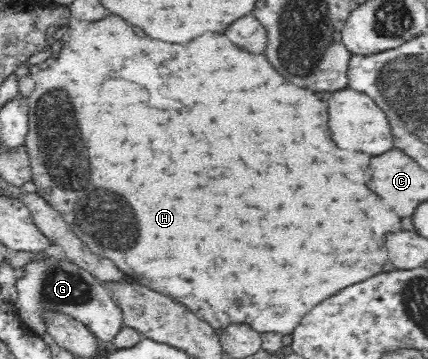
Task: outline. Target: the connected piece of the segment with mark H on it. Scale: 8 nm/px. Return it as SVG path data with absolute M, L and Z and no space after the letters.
M107 16L103 20L85 24L70 23L70 26L62 36L63 46L57 59L47 59L42 69L32 74L35 87L28 97L28 133L25 145L33 172L32 181L37 186L36 194L62 215L72 232L96 255L109 258L128 280L131 278L135 283L139 282L155 292L171 296L177 304L187 306L191 312L197 314L197 318L209 323L214 329L224 329L229 324L243 322L253 326L259 333L274 332L282 335L291 334L301 322L301 318L315 304L323 302L325 298L337 294L347 286L353 286L355 282L367 280L369 276L383 272L383 264L389 260L385 236L389 232L397 232L397 228L401 228L401 220L393 216L393 210L385 200L381 200L369 190L363 190L365 186L357 178L359 172L365 172L363 168L369 164L371 156L341 150L333 144L327 126L327 102L321 100L315 92L291 84L281 74L277 74L277 70L269 64L263 54L251 54L247 50L237 48L225 38L225 34L203 34L191 40L189 44L171 44L139 36L119 16Z

